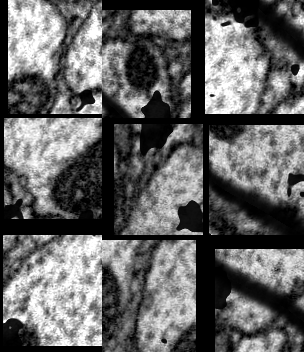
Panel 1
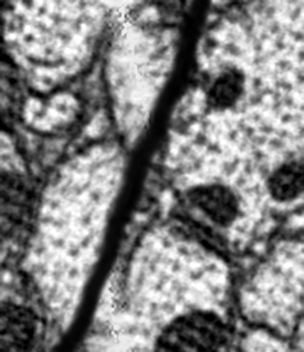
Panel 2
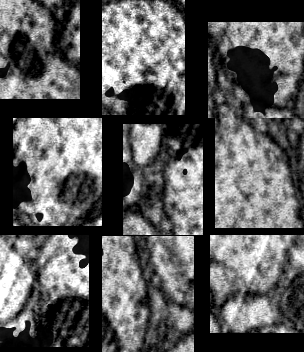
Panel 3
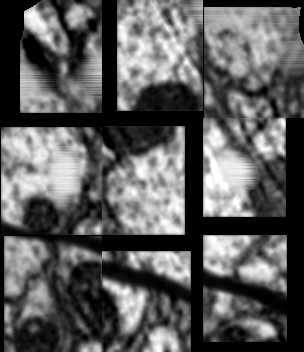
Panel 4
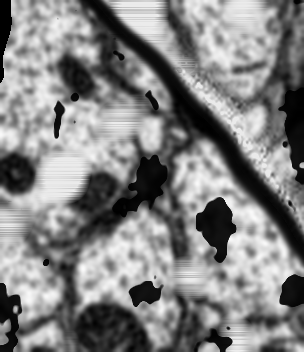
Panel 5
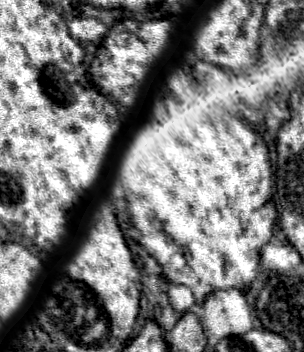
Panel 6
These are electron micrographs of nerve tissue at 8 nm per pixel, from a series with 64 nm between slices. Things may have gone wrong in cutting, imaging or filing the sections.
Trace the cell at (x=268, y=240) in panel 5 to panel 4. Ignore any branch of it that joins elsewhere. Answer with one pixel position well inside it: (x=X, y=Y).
(x=180, y=217)

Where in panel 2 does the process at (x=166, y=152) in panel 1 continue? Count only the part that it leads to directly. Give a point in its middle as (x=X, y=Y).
(x=93, y=130)

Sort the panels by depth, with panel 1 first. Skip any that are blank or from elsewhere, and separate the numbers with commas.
1, 2, 5, 3, 6, 4

